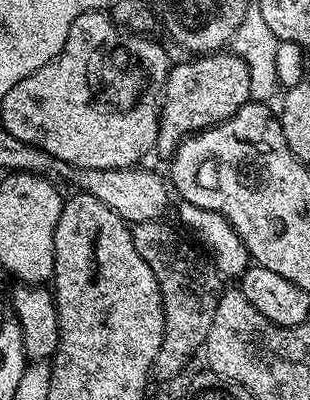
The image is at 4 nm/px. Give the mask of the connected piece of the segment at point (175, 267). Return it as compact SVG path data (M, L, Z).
M164 220L137 222L131 227L131 232L134 248L138 248L138 256L150 264L150 272L154 272L158 288L162 292L164 335L162 348L158 348L158 356L152 361L151 377L155 381L157 378L160 384L168 384L164 382L178 377L187 368L188 361L195 354L197 357L201 353L210 332L210 324L214 324L214 312L222 293L222 275L203 253L200 255Z

